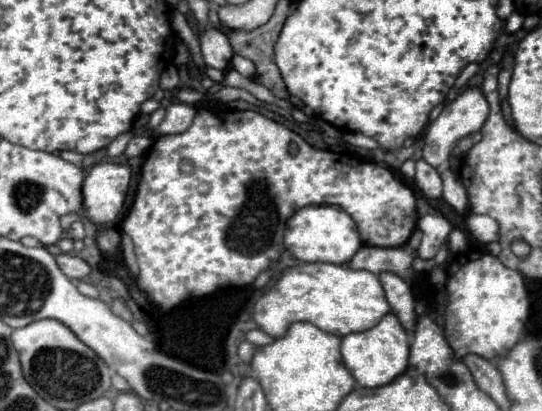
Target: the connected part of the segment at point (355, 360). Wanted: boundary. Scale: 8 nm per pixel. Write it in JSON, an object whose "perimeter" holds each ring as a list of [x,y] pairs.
{"perimeter":[[[394,313],[382,317],[378,325],[364,333],[350,333],[342,337],[342,361],[362,387],[380,387],[404,373],[408,363],[408,333]]]}

